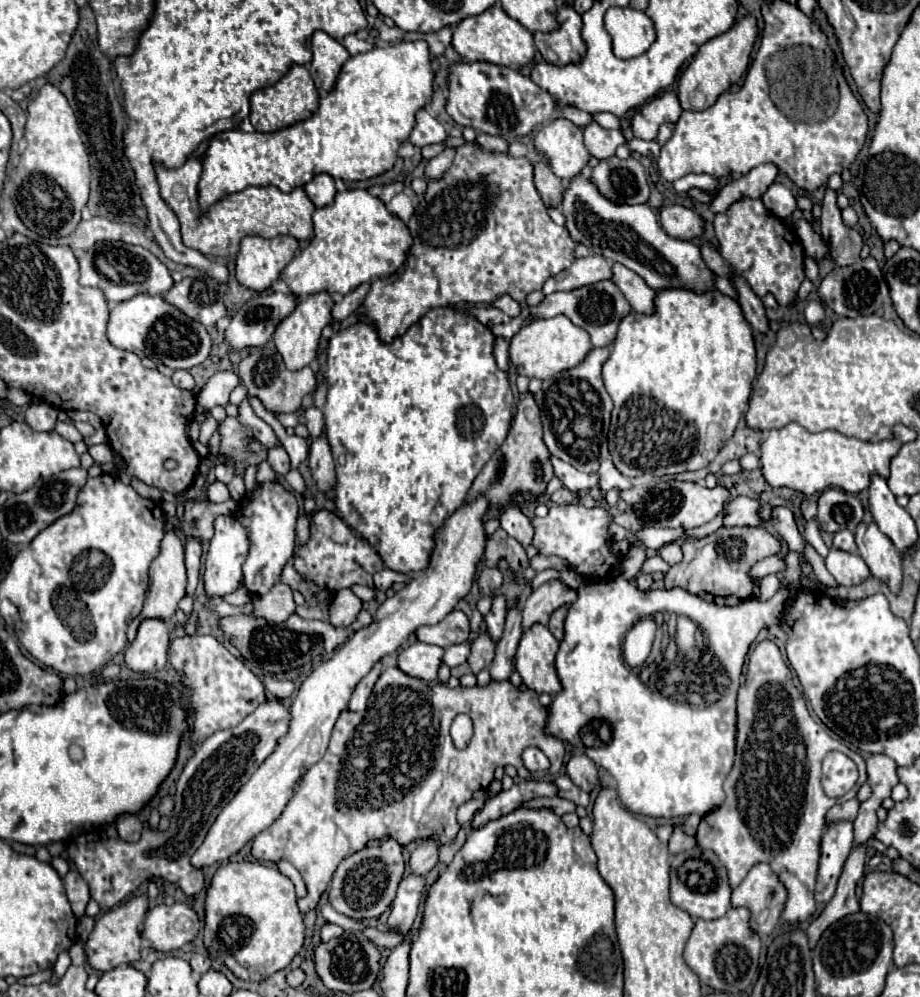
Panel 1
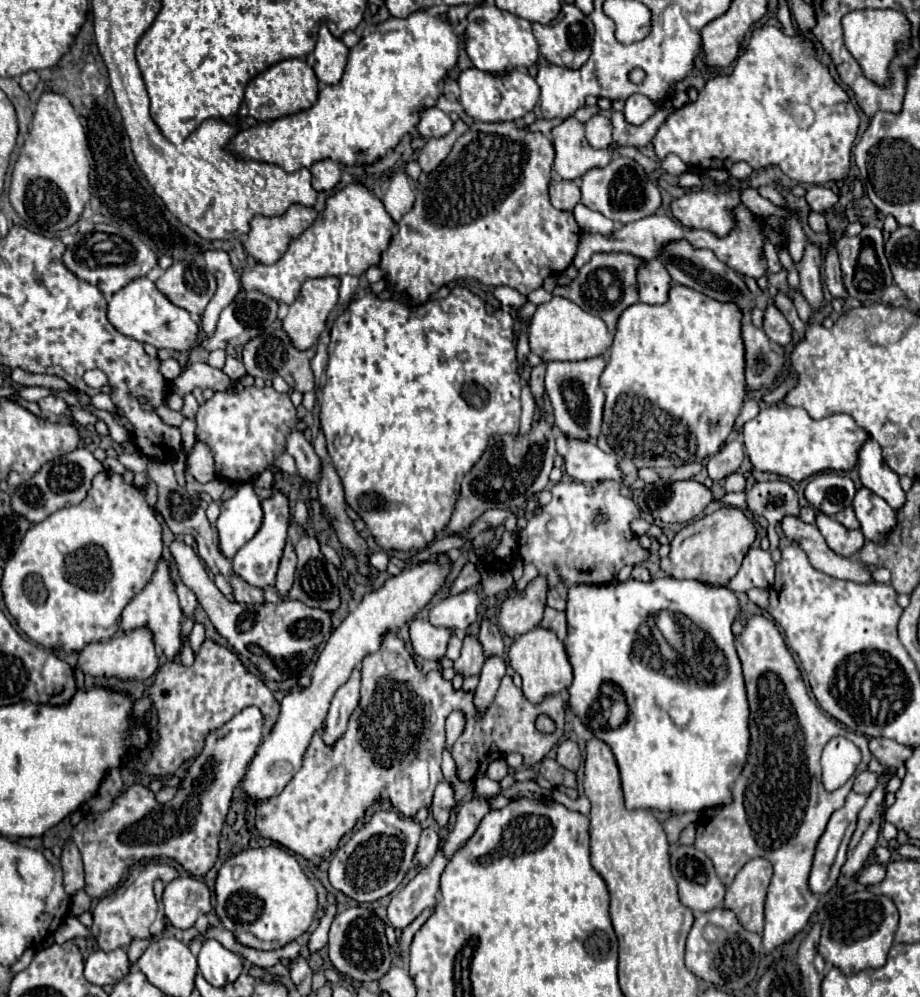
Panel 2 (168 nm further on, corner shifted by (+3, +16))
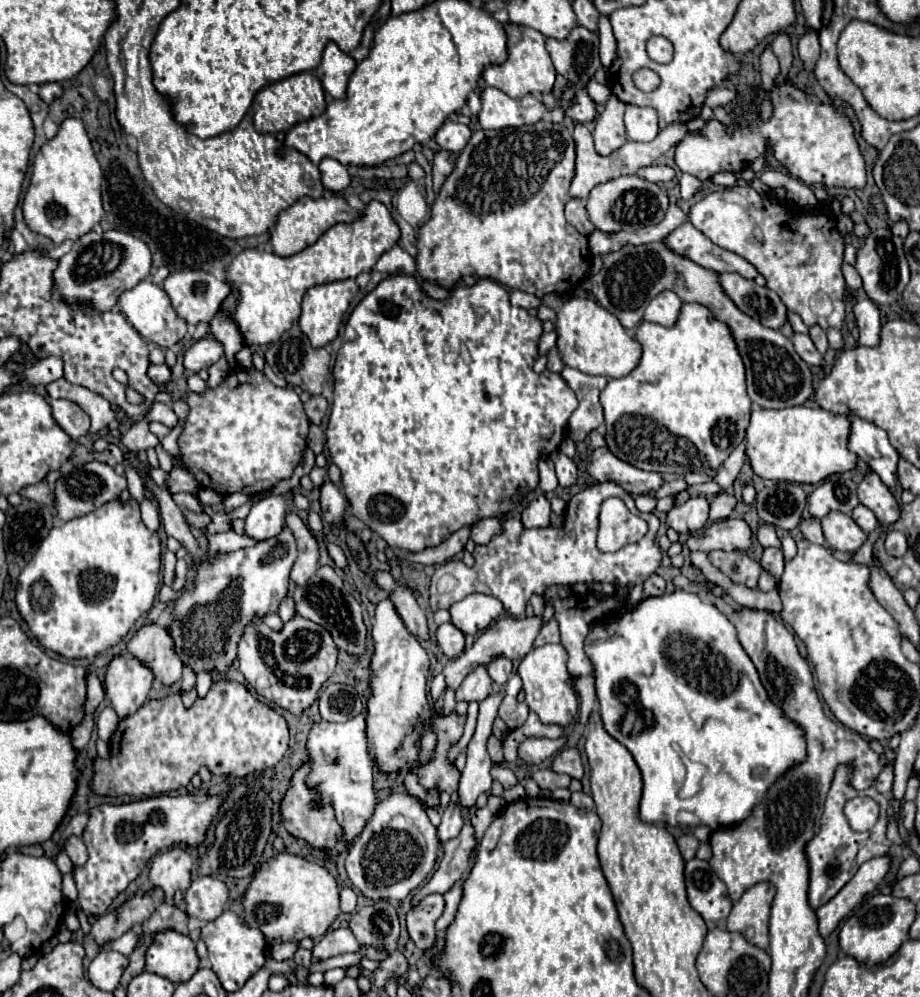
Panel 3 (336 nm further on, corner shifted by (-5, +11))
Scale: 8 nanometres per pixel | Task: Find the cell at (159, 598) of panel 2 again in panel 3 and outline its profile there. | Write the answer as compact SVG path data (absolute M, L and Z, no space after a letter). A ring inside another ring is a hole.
M154 623L142 625L130 637L128 651L144 661L154 671L154 677L160 679L166 687L174 685L182 677L184 663L174 647L174 639L170 637L168 627Z

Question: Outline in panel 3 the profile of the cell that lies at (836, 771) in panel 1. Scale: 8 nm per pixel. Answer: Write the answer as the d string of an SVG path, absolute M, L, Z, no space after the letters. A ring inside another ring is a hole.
M838 765L836 773L834 773L834 781L832 781L832 787L828 791L828 797L826 797L826 809L824 809L824 815L822 815L822 825L820 825L820 833L808 843L806 847L806 855L808 855L808 865L810 865L810 889L808 889L808 899L810 899L810 905L812 909L818 909L820 905L828 903L852 877L852 865L854 865L854 859L856 859L856 853L860 849L860 845L868 839L870 833L856 833L850 825L848 825L848 819L844 817L842 813L842 807L848 799L852 797L858 797L858 795L866 795L866 797L872 797L878 805L880 805L880 823L886 825L886 809L890 805L890 799L886 795L880 795L876 791L864 791L864 793L858 793L852 785L850 785L850 779L852 779L852 773L854 769L850 765Z

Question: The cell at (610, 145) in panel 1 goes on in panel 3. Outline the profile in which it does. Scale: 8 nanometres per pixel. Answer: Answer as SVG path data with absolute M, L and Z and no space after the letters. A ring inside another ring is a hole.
M610 97L610 101L604 105L604 111L596 119L594 129L594 143L596 151L600 155L610 155L626 141L626 129L624 129L624 103L616 97Z

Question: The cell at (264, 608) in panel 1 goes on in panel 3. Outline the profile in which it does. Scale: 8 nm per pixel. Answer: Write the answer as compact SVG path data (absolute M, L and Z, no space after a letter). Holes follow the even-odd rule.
M288 511L286 525L292 529L298 543L298 559L292 567L290 579L296 585L304 585L318 569L318 541L294 511Z

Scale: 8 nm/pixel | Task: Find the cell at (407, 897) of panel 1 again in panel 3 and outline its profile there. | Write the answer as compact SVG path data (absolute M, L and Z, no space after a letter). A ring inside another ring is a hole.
M448 805L448 809L442 813L442 823L438 827L438 841L444 845L446 841L450 841L452 837L456 837L460 833L464 825L464 819L462 819L462 811L460 811L460 805Z

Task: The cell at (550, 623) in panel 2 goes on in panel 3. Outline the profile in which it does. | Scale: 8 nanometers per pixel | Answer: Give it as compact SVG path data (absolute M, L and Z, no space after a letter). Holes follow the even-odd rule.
M550 619L542 629L540 635L536 637L534 645L546 645L546 643L560 643L560 631L558 631L558 623L554 619Z

